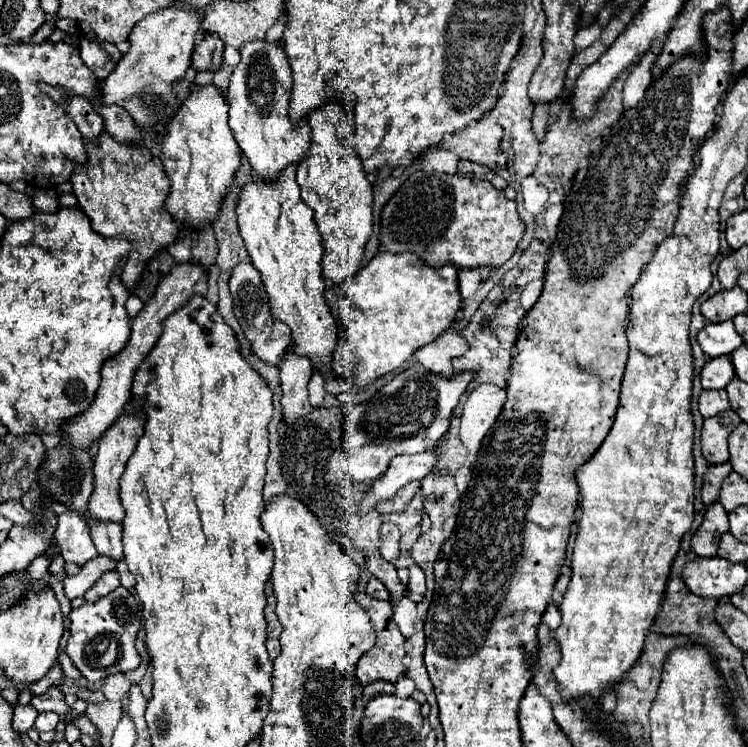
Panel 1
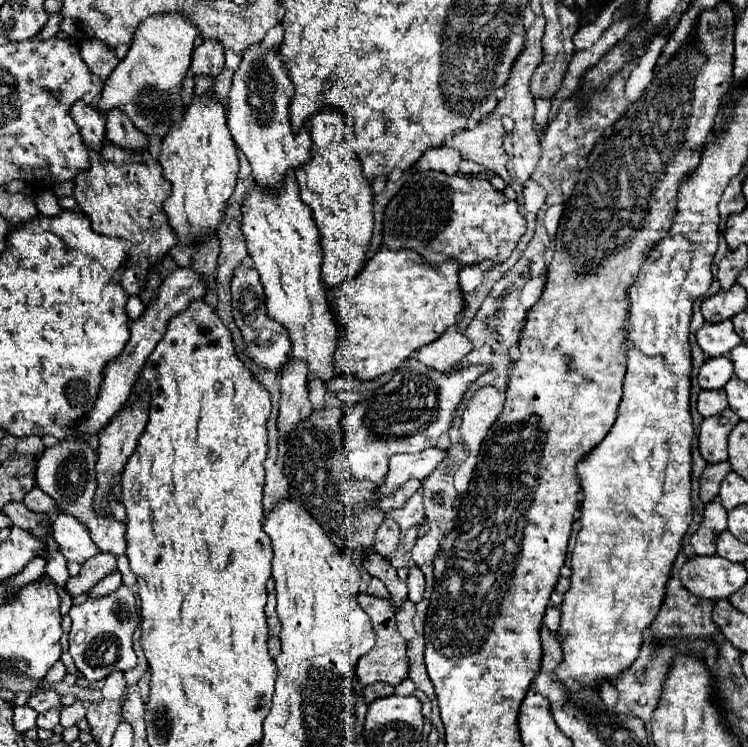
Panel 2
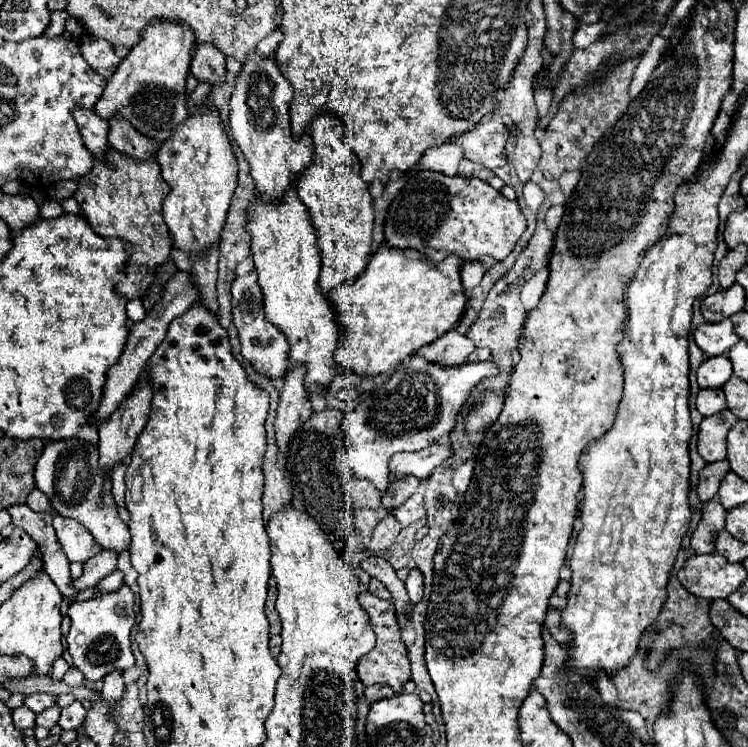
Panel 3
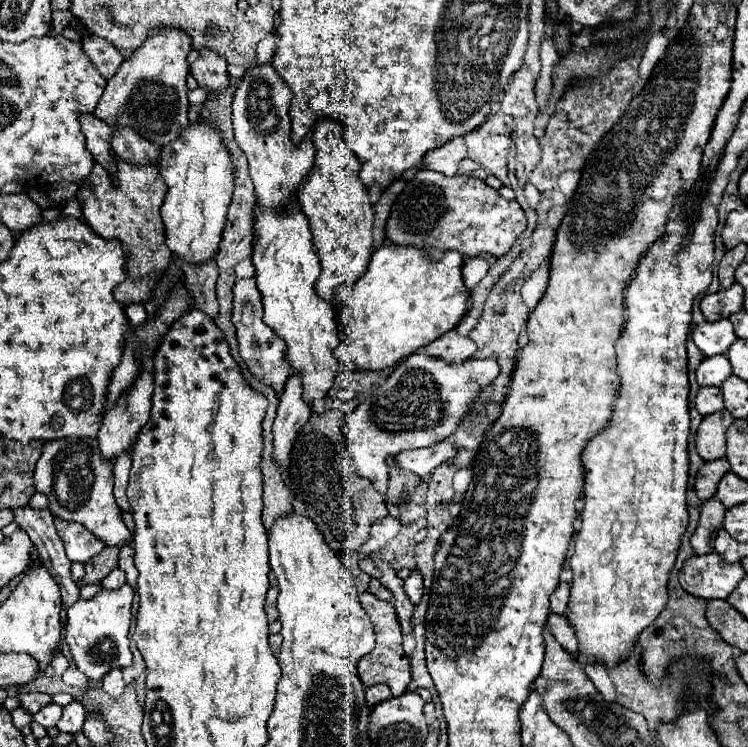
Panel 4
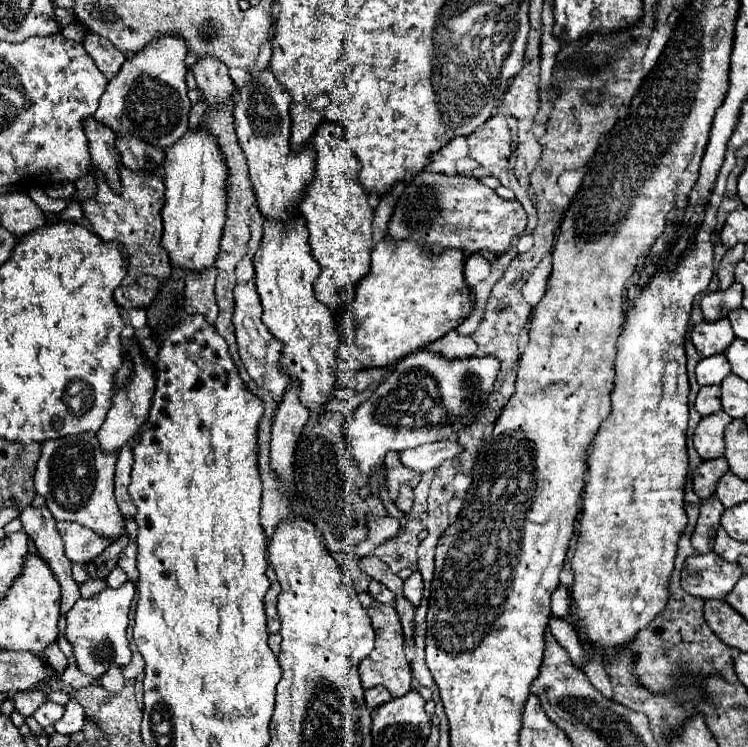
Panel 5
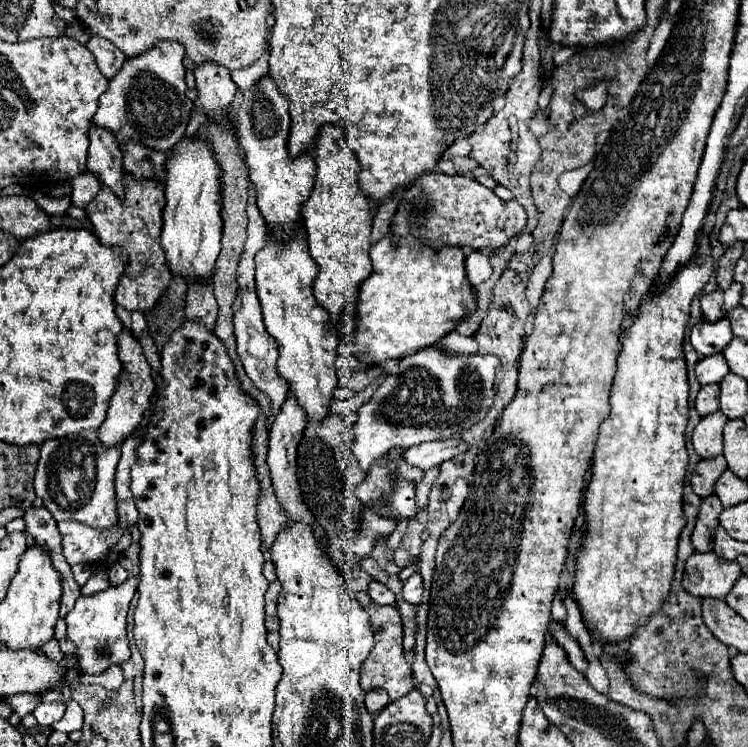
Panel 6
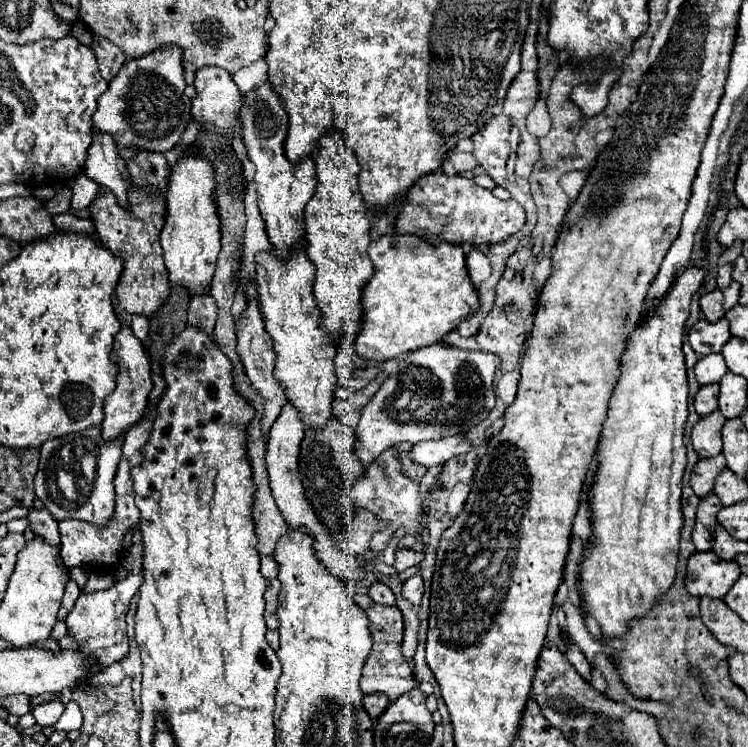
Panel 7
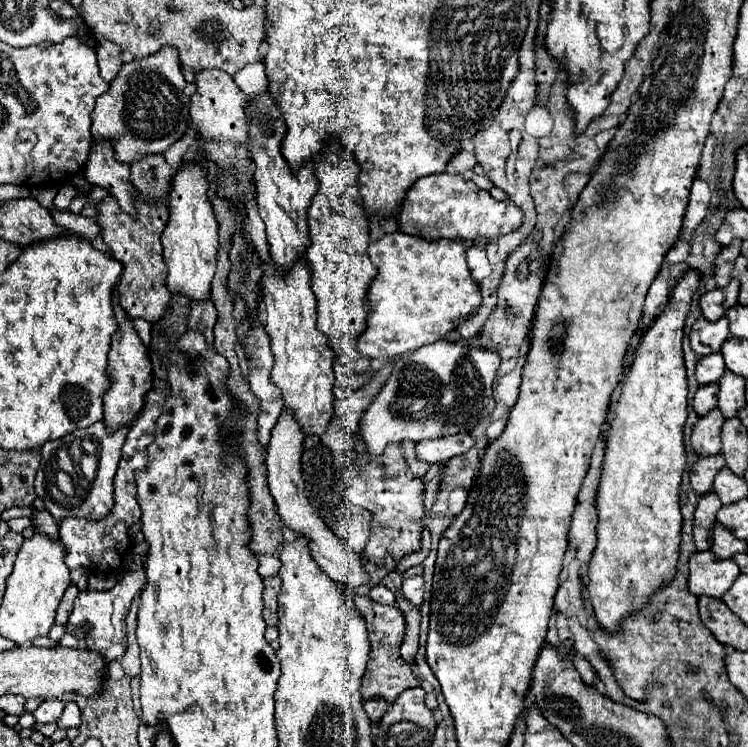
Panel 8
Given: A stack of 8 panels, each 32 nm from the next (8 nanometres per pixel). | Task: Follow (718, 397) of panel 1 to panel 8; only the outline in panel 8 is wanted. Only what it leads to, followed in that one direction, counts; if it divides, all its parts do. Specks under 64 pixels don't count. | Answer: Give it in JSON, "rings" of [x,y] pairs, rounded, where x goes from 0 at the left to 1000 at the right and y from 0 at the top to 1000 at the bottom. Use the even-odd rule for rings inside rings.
{"rings":[[[955,511],[955,514],[944,514],[933,519],[925,544],[933,557],[941,557],[957,546],[957,538],[960,538],[960,514]]]}

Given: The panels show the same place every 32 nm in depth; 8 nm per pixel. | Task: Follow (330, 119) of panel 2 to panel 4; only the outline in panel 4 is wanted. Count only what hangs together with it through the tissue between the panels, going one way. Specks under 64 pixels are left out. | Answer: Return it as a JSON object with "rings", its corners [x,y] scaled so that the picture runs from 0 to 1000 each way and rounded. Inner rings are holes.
{"rings":[[[428,161],[422,163],[417,174],[417,190],[422,198],[422,212],[420,212],[420,225],[412,236],[412,241],[404,244],[404,252],[398,257],[398,273],[404,284],[412,292],[414,308],[417,308],[417,324],[422,332],[422,343],[430,356],[430,367],[422,375],[422,394],[436,402],[439,407],[449,407],[447,402],[447,388],[457,380],[473,380],[481,375],[481,369],[492,361],[495,353],[495,340],[497,340],[497,295],[500,295],[500,278],[495,276],[492,268],[492,254],[481,244],[481,217],[476,206],[465,198],[460,190],[460,169],[452,166],[449,161]]]}

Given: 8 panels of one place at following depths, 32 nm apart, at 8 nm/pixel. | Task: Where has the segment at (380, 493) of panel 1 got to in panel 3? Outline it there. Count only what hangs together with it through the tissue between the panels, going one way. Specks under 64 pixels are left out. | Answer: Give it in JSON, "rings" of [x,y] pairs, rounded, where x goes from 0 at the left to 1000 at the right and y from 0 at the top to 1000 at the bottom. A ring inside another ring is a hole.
{"rings":[[[580,594],[561,605],[535,605],[521,616],[521,643],[540,640],[545,635],[559,637],[561,643],[572,640],[578,629],[607,608],[604,597],[599,594]]]}

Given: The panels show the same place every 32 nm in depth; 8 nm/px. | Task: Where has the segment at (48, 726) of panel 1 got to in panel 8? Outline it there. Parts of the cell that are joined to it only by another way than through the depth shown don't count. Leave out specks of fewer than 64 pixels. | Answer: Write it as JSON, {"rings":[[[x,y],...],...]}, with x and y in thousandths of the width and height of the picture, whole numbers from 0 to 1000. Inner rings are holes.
{"rings":[[[67,937],[67,940],[56,940],[48,953],[45,953],[45,961],[48,967],[56,967],[56,969],[64,969],[64,967],[75,967],[80,961],[86,950],[86,940],[83,937]]]}

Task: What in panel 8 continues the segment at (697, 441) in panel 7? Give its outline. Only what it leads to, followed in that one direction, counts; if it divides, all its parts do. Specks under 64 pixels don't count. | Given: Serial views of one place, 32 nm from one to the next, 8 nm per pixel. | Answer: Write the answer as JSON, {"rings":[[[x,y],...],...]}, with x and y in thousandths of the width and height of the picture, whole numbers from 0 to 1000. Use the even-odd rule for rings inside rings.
{"rings":[[[955,546],[944,557],[933,560],[925,576],[925,600],[933,610],[952,610],[963,605],[963,573],[968,568],[968,557]]]}

